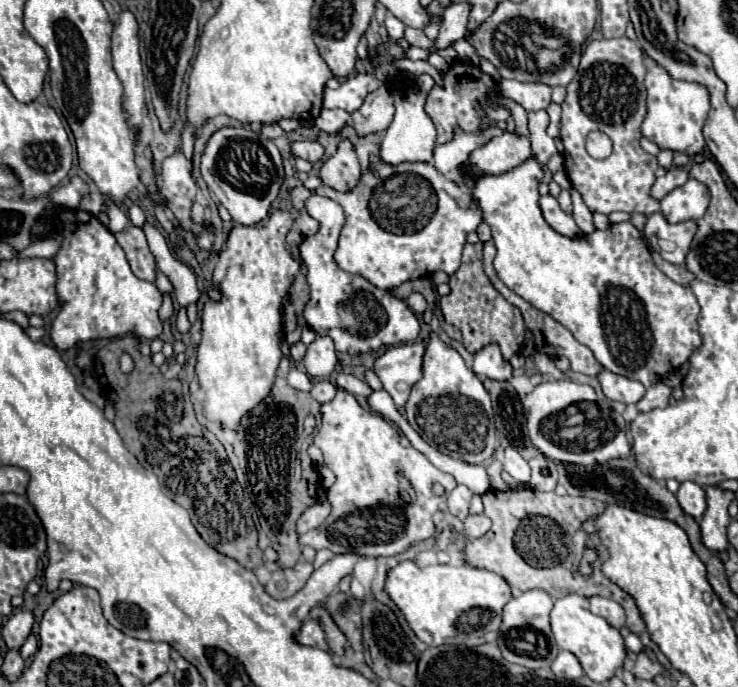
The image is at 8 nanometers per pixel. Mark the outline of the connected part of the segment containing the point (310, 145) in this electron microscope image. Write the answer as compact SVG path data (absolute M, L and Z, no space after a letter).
M300 140L296 146L294 146L294 154L298 154L300 158L308 160L308 162L318 162L322 160L324 156L324 148L316 142L316 140Z

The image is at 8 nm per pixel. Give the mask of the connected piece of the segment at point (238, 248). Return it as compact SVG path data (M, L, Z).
M276 210L274 214L270 214L268 220L264 220L262 224L256 224L256 226L234 226L230 236L228 236L228 248L220 254L220 260L214 268L214 286L218 286L220 294L222 294L222 300L220 302L208 302L204 306L204 314L202 314L202 342L198 346L198 360L196 360L196 376L200 380L200 388L204 392L204 416L210 420L210 422L220 422L224 428L230 428L230 430L236 430L238 424L240 424L240 418L244 418L254 406L258 406L272 390L272 384L274 384L274 378L276 378L276 368L280 364L280 358L282 358L282 352L280 352L280 334L282 334L282 304L286 302L288 298L288 288L294 280L294 274L298 272L298 262L288 254L286 246L284 246L284 238L288 234L288 230L292 228L294 220L288 212L282 212L282 210Z

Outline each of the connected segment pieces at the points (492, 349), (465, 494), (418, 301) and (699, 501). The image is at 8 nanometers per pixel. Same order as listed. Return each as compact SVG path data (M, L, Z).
M488 344L474 352L474 364L472 372L476 376L486 376L492 380L512 380L512 364L506 362L500 354L498 344Z
M456 486L448 494L448 510L450 510L450 514L454 514L460 520L466 520L470 498L472 498L472 492L466 486Z
M412 292L410 296L408 296L408 306L416 312L416 314L424 314L424 310L426 310L426 300L424 300L424 296L422 294L416 294L416 292Z
M682 482L680 490L676 494L682 510L692 516L692 518L702 518L702 514L706 512L706 494L700 486L696 486L694 482Z

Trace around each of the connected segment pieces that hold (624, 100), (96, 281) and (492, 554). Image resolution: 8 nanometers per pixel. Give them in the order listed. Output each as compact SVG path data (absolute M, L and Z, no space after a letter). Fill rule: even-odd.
M614 38L614 40L594 40L586 46L580 58L578 72L574 80L568 84L568 94L566 100L562 102L562 118L560 118L560 138L564 144L564 166L566 174L572 182L572 186L582 194L584 204L590 208L590 212L602 212L602 214L612 214L612 212L640 212L640 214L654 214L660 208L660 202L650 196L650 188L656 180L654 170L658 168L658 162L654 156L646 154L640 148L640 126L646 116L646 90L644 90L644 62L642 62L642 48L638 42L630 38ZM592 130L600 130L610 136L614 150L612 156L604 160L594 160L584 148L586 136Z
M56 208L54 212L40 214L42 220L50 224L48 238L56 238L62 234L60 248L52 256L52 262L56 264L56 296L60 302L60 312L50 324L50 338L58 350L70 350L80 344L86 344L90 340L98 338L114 338L134 332L138 338L154 340L162 334L162 322L158 318L158 308L162 304L162 294L158 292L156 284L144 282L136 278L128 266L128 260L124 256L124 250L112 236L112 232L90 212L86 210L72 210L72 208Z
M514 488L508 492L488 490L482 496L482 502L484 502L484 514L492 520L492 528L482 538L466 542L464 546L466 564L500 574L512 588L518 588L518 590L511 588L513 598L522 594L524 590L532 590L532 588L540 588L548 592L552 598L568 592L578 592L586 598L592 596L612 598L626 610L626 628L642 640L644 644L642 652L648 654L648 650L654 648L630 594L626 594L622 588L610 582L600 572L600 566L594 566L594 574L590 578L576 574L576 566L580 564L580 554L586 542L588 546L596 546L596 548L604 548L604 546L600 544L600 538L596 534L586 534L582 538L582 534L578 534L574 526L582 526L582 522L600 516L606 508L602 502L596 502L592 498L558 496L554 492L536 492L530 488Z

